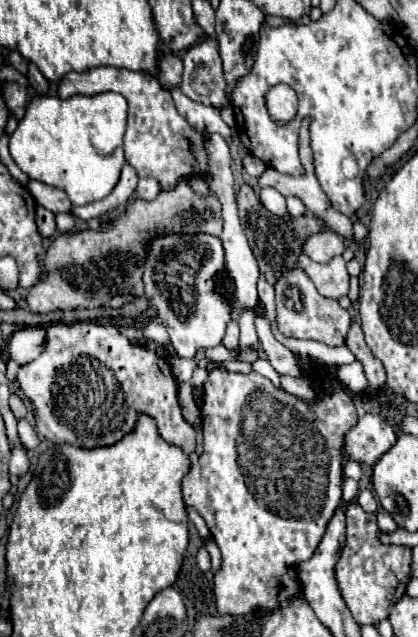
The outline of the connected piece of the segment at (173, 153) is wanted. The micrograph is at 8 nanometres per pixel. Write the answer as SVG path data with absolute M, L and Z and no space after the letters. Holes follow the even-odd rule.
M101 66L87 72L69 72L57 88L59 98L69 98L75 94L93 96L101 92L117 92L125 96L129 104L129 122L125 132L125 158L135 168L139 178L155 178L163 192L169 192L177 180L187 180L191 176L209 172L209 158L205 152L205 136L195 132L193 126L179 114L173 98L159 80L147 72L133 72L125 68ZM201 140L201 162L197 160L195 146Z

